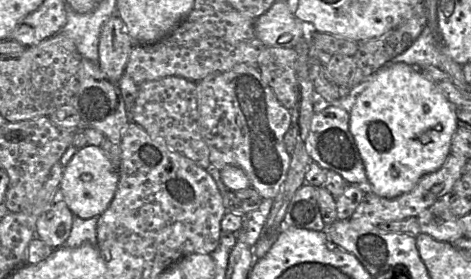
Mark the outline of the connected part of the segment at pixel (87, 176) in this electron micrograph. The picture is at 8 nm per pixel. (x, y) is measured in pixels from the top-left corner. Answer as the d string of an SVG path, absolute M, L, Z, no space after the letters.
M86 145L79 148L64 167L59 192L73 216L81 219L97 218L109 207L118 186L118 170L100 148Z

